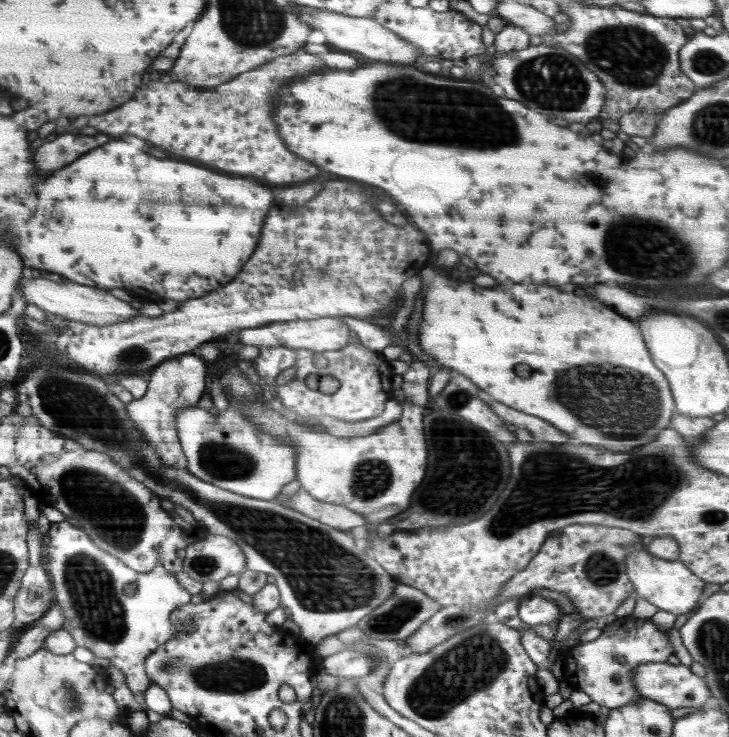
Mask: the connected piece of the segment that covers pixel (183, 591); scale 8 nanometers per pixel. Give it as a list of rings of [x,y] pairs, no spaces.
[[[68,521],[51,523],[47,537],[47,547],[51,553],[51,564],[48,566],[47,574],[53,588],[53,602],[58,603],[66,615],[64,630],[70,632],[76,646],[85,646],[94,656],[108,658],[110,664],[120,669],[134,696],[140,693],[145,695],[152,682],[146,671],[147,657],[150,657],[159,646],[171,641],[176,634],[189,634],[196,630],[196,623],[186,621],[176,624],[171,619],[172,612],[190,603],[192,594],[179,581],[178,574],[167,571],[162,565],[156,565],[147,573],[135,571],[123,560],[100,548],[86,531],[71,525]]]

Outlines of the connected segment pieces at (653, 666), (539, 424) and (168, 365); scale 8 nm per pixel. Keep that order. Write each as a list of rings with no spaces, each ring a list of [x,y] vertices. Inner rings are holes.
[[[667,662],[648,663],[635,669],[635,684],[644,697],[663,703],[672,711],[691,707],[700,707],[712,699],[711,690],[705,677],[692,673],[690,667],[684,664],[674,665]]]
[[[492,400],[491,406],[496,415],[510,425],[527,430],[538,442],[550,442],[558,446],[566,444],[570,440],[570,436],[566,432],[562,432],[536,416],[520,412],[494,400]]]
[[[192,354],[164,361],[152,369],[147,376],[148,385],[144,396],[140,400],[133,399],[126,405],[130,419],[134,420],[136,427],[139,428],[147,442],[155,447],[163,464],[170,468],[187,469],[187,455],[184,454],[182,442],[179,439],[176,419],[178,419],[179,410],[183,410],[188,404],[196,404],[200,396],[204,394],[206,390],[204,370],[206,370],[204,360]]]

